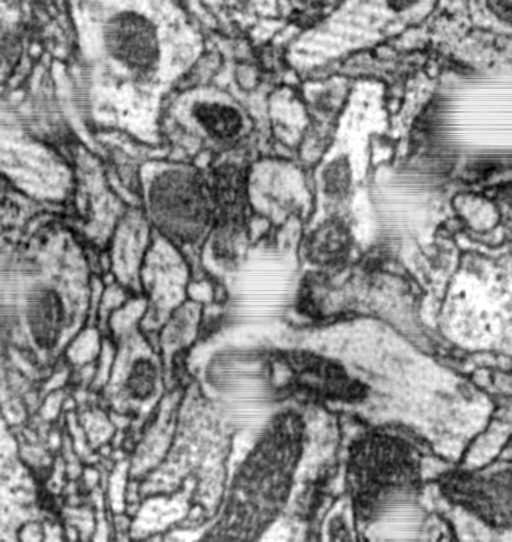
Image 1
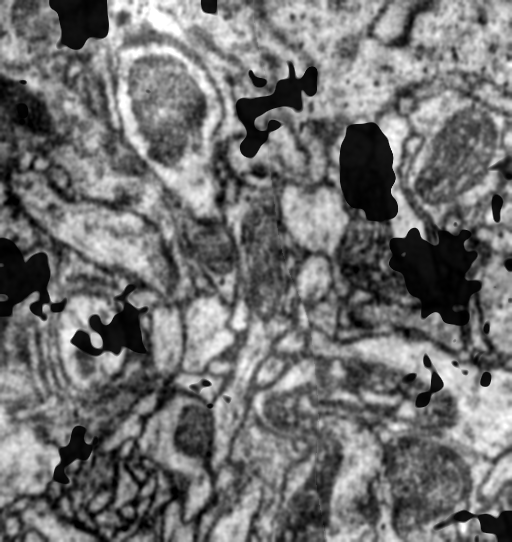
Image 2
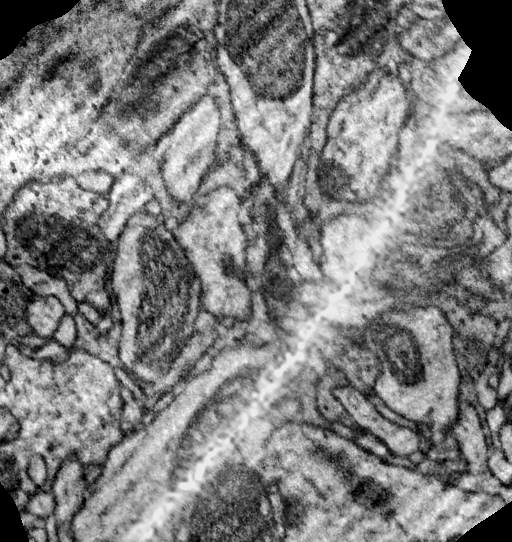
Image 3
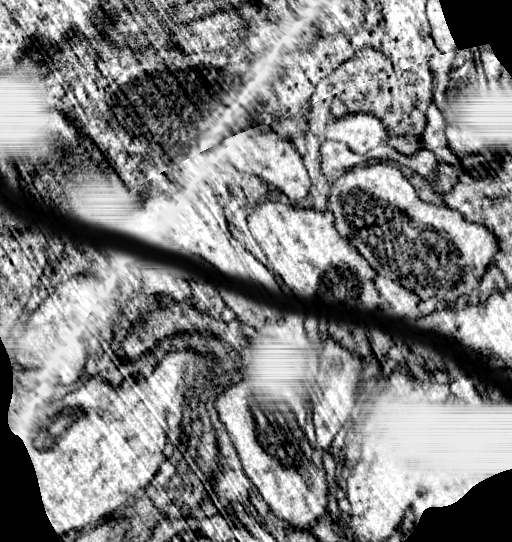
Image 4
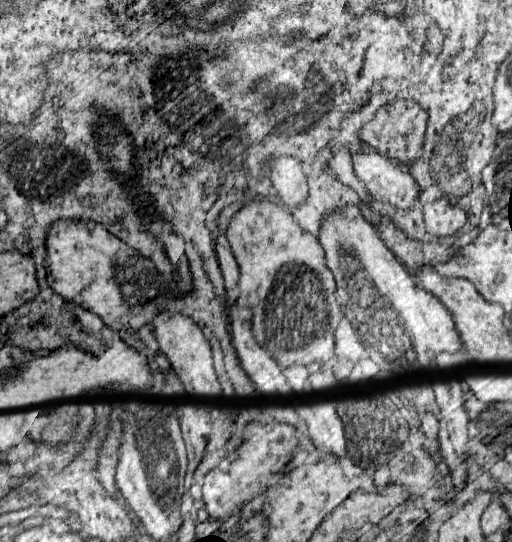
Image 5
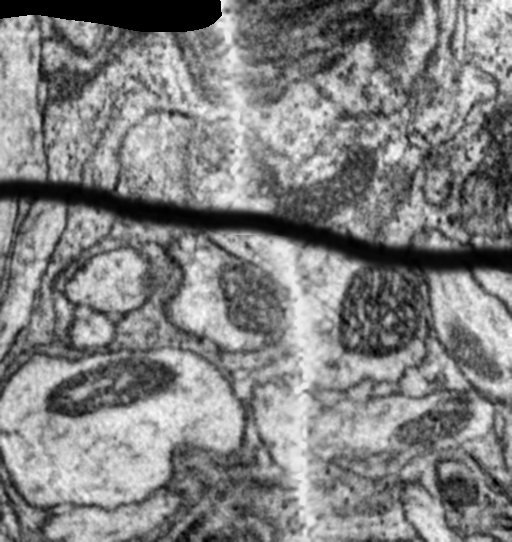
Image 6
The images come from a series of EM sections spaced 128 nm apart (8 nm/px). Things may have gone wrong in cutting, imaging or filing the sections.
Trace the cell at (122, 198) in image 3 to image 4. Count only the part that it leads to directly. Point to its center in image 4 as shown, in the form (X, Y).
(366, 133)

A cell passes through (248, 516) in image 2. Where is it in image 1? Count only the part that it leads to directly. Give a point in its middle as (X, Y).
(157, 513)

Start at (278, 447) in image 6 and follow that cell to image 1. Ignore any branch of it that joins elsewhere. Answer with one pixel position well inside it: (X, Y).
(165, 274)

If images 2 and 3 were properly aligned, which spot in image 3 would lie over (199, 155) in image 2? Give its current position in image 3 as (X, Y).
(261, 77)

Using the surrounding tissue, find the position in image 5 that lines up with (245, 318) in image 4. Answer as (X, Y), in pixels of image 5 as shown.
(146, 339)

